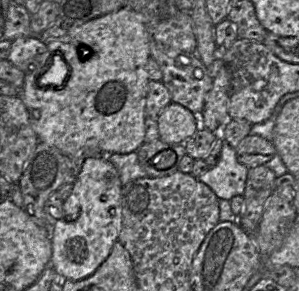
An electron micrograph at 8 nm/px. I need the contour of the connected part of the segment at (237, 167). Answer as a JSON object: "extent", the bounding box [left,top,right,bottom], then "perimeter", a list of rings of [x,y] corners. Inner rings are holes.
{"extent":[197,140,249,222],"perimeter":[[[223,140],[218,163],[197,179],[208,185],[219,199],[220,222],[238,222],[238,216],[232,212],[230,200],[243,195],[249,167],[237,160],[236,149]]]}

